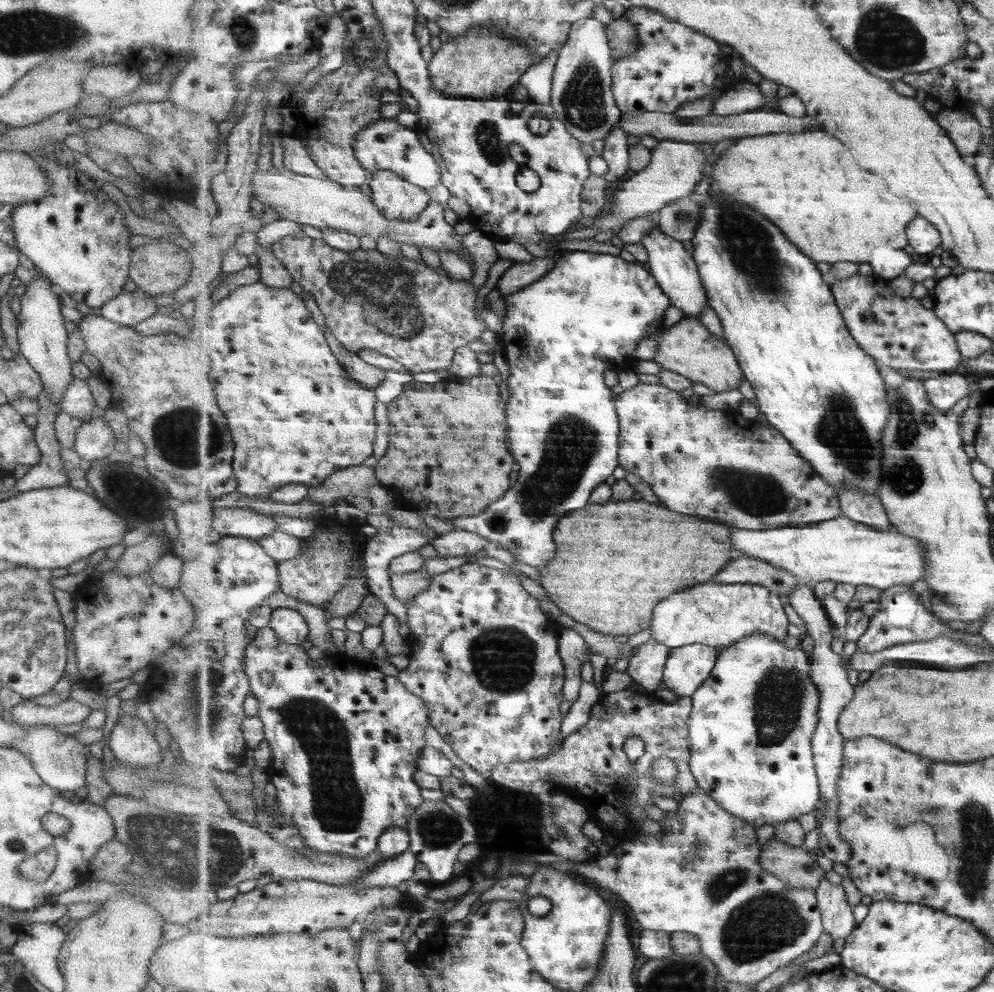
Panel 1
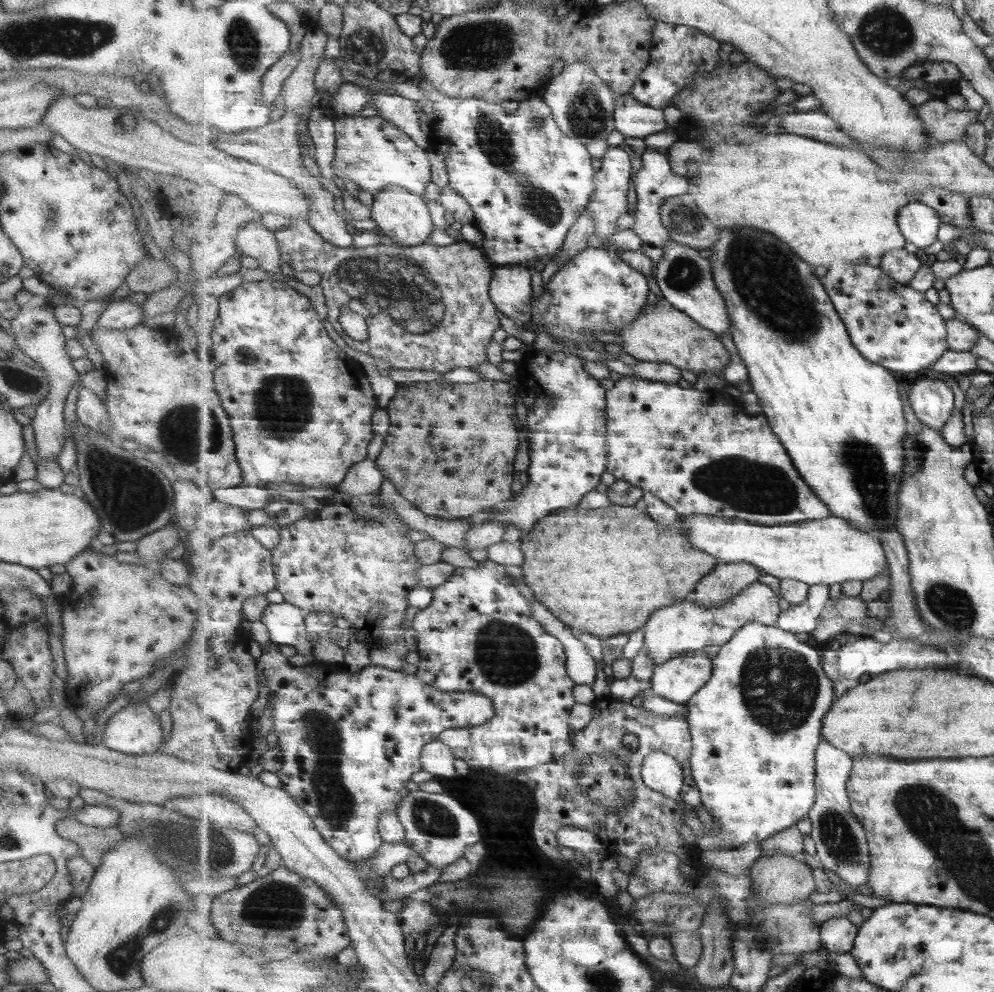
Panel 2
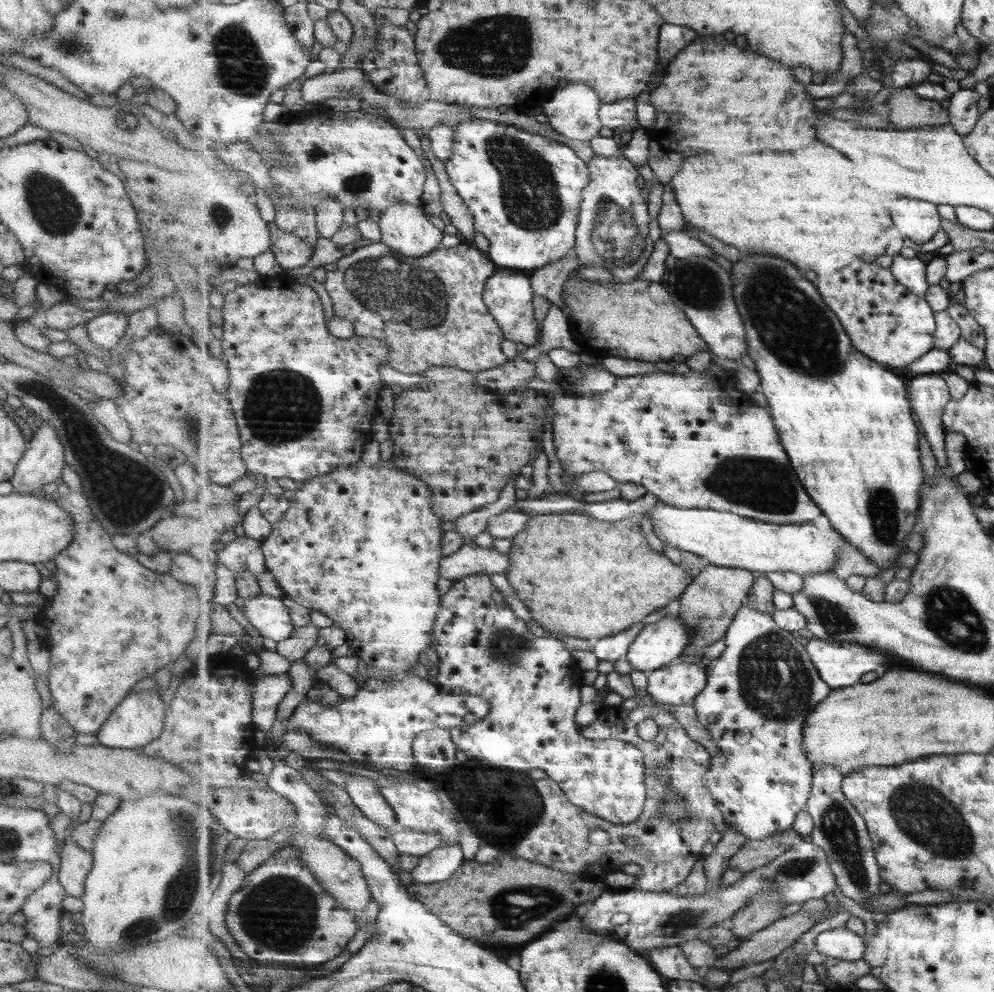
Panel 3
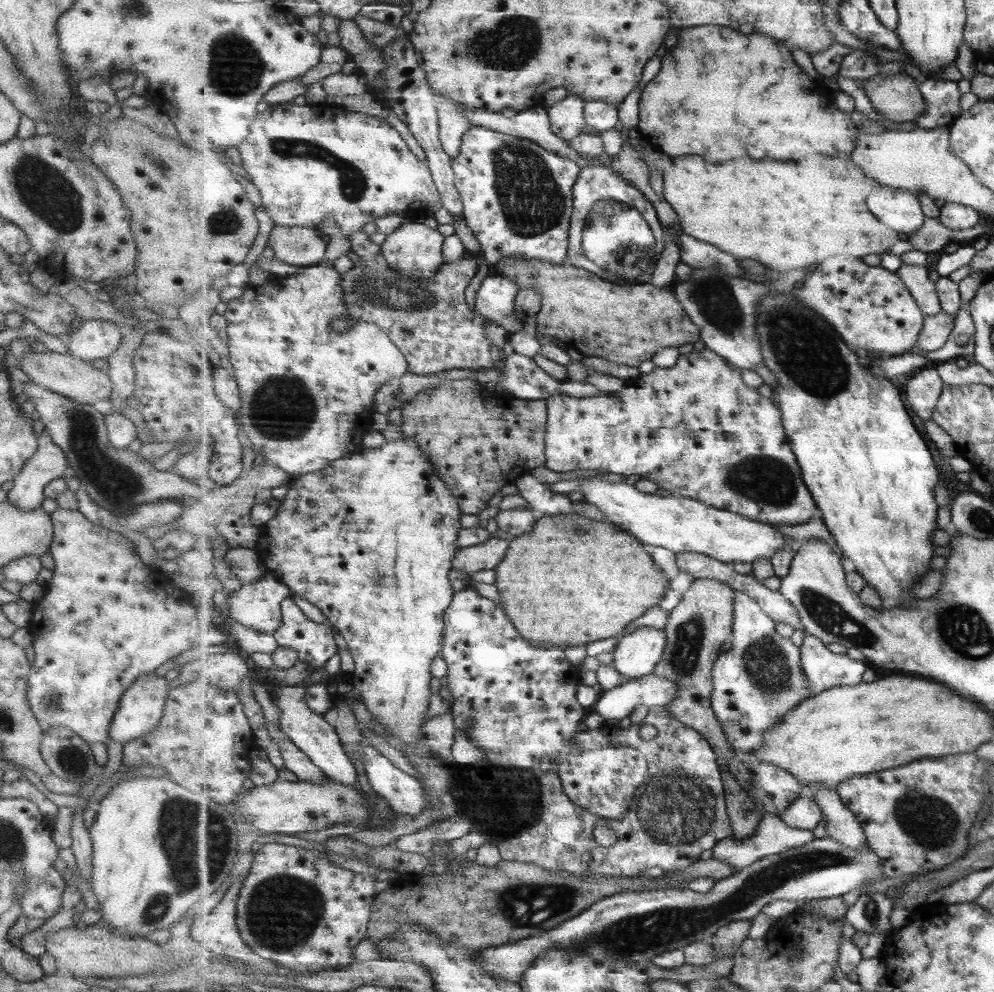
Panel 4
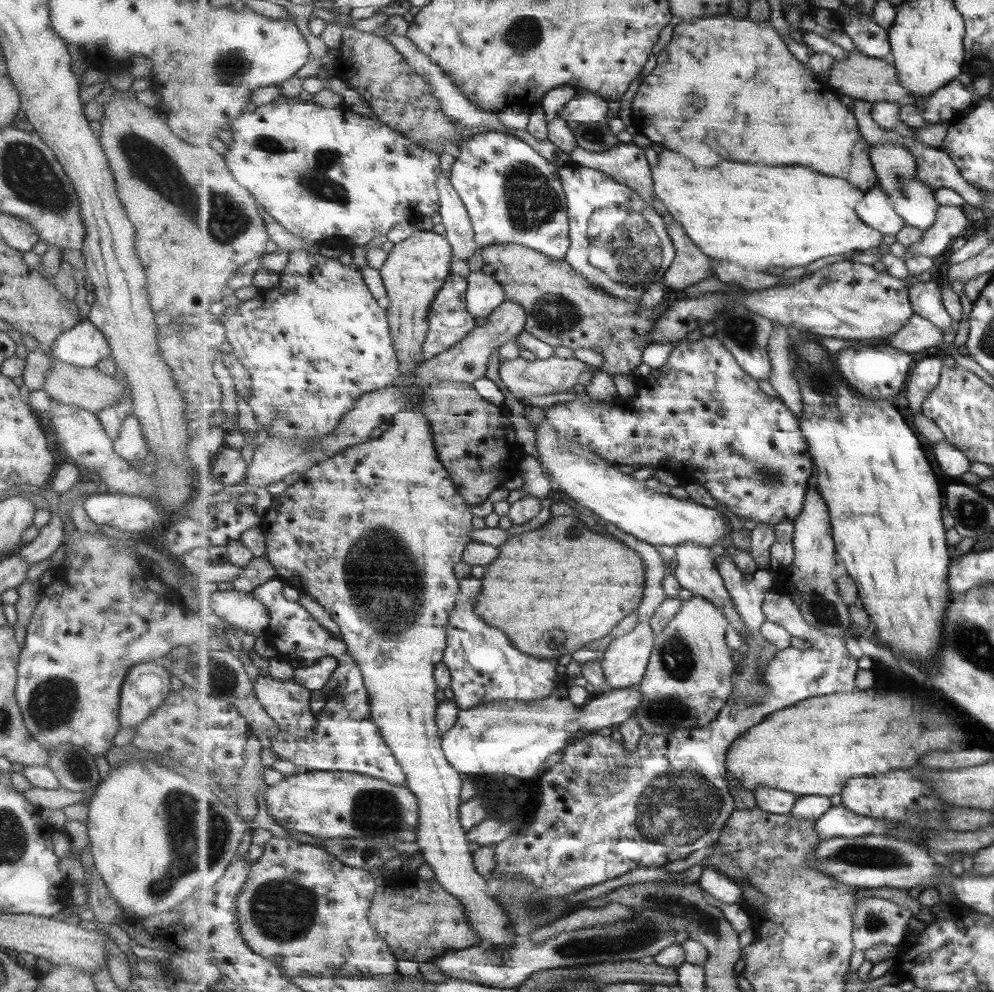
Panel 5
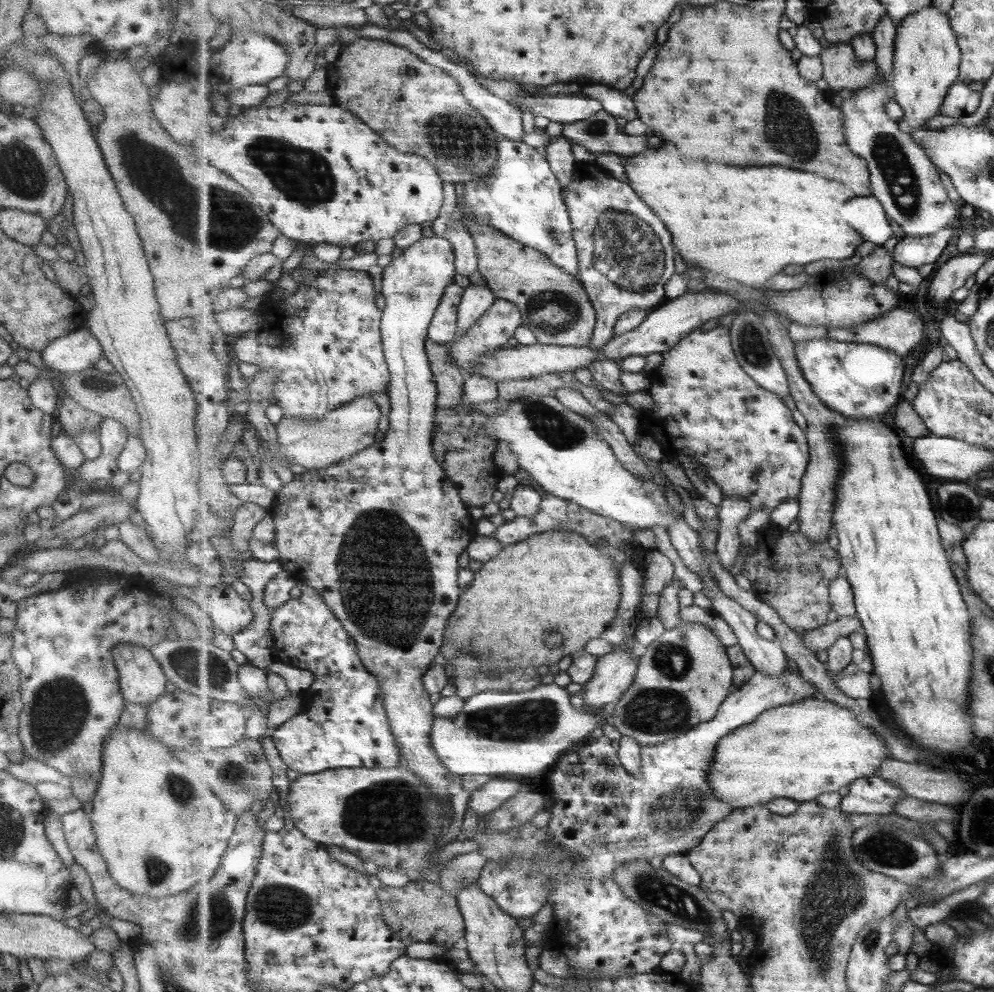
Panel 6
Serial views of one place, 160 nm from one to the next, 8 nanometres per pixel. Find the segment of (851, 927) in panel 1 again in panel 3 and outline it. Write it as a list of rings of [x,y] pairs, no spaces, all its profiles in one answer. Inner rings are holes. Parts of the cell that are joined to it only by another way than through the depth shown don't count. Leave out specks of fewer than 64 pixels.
[[[845,925],[820,932],[816,936],[816,951],[826,957],[841,960],[857,961],[864,958],[867,952],[866,942]]]

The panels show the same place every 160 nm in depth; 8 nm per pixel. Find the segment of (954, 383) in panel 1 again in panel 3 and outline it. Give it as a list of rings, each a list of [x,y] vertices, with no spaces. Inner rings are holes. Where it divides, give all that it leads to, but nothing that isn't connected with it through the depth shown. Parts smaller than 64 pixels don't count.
[[[940,374],[917,376],[910,382],[910,403],[923,429],[926,439],[932,444],[932,452],[944,473],[956,483],[956,474],[949,462],[946,449],[946,427],[942,419],[945,407],[951,400],[949,386]]]

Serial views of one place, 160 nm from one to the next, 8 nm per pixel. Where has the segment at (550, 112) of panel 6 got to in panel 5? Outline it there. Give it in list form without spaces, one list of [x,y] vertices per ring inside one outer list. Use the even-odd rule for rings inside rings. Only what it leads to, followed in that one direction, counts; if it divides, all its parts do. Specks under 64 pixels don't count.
[[[583,92],[576,94],[570,101],[567,101],[557,116],[573,122],[601,122],[610,111],[609,101],[595,93]]]

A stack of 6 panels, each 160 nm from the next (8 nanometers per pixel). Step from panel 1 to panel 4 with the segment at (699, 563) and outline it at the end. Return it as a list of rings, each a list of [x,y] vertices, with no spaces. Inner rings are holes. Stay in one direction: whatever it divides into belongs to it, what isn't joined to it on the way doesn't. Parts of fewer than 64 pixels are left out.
[[[555,514],[553,516],[540,515],[535,528],[531,532],[511,538],[507,554],[504,556],[501,564],[496,568],[495,585],[501,596],[499,605],[503,607],[509,620],[515,625],[515,628],[519,628],[518,631],[529,644],[540,646],[541,648],[553,648],[556,646],[561,649],[566,649],[571,646],[579,646],[580,644],[588,645],[597,640],[605,640],[619,636],[621,630],[627,626],[629,621],[638,619],[650,608],[659,605],[659,602],[661,602],[667,590],[669,590],[668,578],[663,574],[660,566],[651,558],[651,556],[648,555],[644,544],[638,538],[635,538],[631,533],[623,530],[621,527],[608,520],[593,520],[579,514]]]

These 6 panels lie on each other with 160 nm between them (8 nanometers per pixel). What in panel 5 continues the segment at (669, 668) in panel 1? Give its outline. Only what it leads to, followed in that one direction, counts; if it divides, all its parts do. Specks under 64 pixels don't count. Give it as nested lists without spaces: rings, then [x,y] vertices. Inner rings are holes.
[[[641,686],[606,691],[583,707],[569,700],[568,688],[557,688],[549,698],[535,702],[495,700],[483,706],[460,709],[457,723],[442,734],[442,747],[457,772],[463,774],[509,774],[519,778],[538,778],[543,764],[559,750],[582,735],[621,725],[643,704]]]

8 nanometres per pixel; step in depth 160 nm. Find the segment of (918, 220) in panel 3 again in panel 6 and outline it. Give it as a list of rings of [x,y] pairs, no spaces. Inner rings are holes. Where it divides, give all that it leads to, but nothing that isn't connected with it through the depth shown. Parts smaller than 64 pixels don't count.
[[[857,196],[841,209],[847,221],[865,241],[873,245],[885,245],[894,238],[893,228],[887,220],[887,212],[875,196]]]

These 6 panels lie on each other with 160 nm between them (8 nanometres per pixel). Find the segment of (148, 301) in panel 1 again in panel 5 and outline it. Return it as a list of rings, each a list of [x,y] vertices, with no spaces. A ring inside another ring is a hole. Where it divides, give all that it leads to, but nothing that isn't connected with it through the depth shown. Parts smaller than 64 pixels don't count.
[[[86,319],[80,320],[70,330],[57,335],[49,352],[52,358],[60,360],[60,362],[85,368],[95,367],[101,359],[107,358],[109,354],[110,350],[104,336]]]

